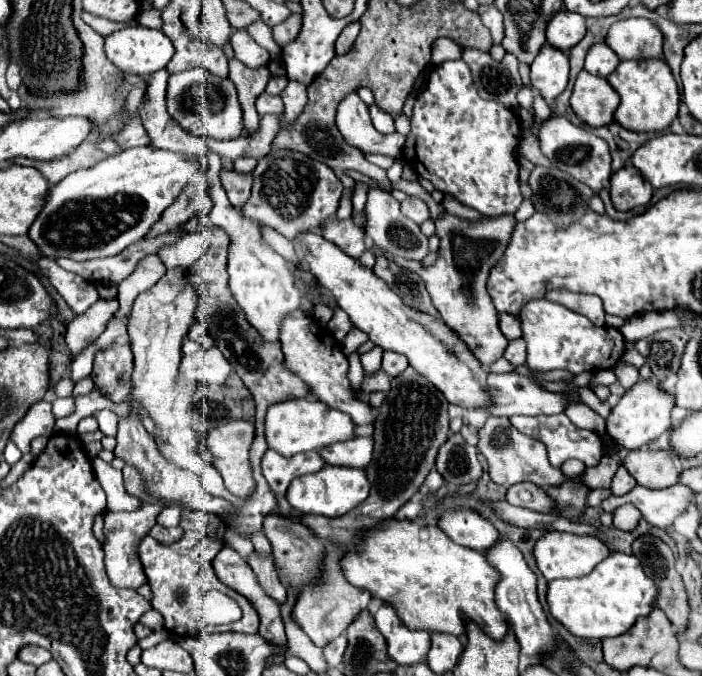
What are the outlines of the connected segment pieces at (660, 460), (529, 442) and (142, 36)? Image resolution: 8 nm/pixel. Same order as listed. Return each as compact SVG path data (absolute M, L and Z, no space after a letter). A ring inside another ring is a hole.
M648 445L628 451L624 467L644 487L670 487L678 483L680 469L674 467L670 449L650 449Z
M488 417L486 419L486 423L480 429L478 451L488 461L488 473L492 477L492 481L496 481L500 485L510 487L520 481L530 481L530 483L536 483L538 487L550 487L550 485L566 483L566 477L562 475L562 471L550 465L546 447L540 441L520 433L506 417Z
M130 25L106 37L104 51L108 59L124 73L150 75L172 59L172 41L158 29Z

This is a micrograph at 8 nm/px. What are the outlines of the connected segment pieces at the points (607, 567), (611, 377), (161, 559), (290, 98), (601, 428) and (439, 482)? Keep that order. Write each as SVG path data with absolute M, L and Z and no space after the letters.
M612 553L590 575L578 579L556 579L548 583L548 607L572 635L582 639L606 639L626 633L638 617L650 615L656 607L658 585L644 573L642 563L634 555Z
M608 369L608 370L596 371L592 382L589 385L589 388L593 390L595 386L600 384L609 386L615 381L616 381L616 376L614 375L612 370Z
M184 531L182 539L176 541L176 543L170 543L170 545L160 543L150 535L146 539L142 539L142 545L140 545L138 551L140 551L142 565L144 565L144 573L148 577L148 585L150 585L152 595L154 595L154 609L162 613L166 629L172 631L174 635L186 637L186 635L194 633L192 619L188 617L188 611L184 609L188 593L190 591L212 591L212 589L226 593L242 609L242 619L226 625L224 631L240 631L240 633L256 633L258 631L260 619L258 619L258 613L254 611L254 607L250 605L250 601L246 597L242 597L240 593L236 593L234 589L230 589L228 585L224 585L222 581L218 581L218 577L214 575L212 561L220 553L220 549L222 549L222 543L212 541L202 531Z
M288 81L286 89L280 93L282 101L284 101L284 119L282 119L282 127L286 127L286 123L292 123L298 115L298 111L306 105L306 85Z
M582 402L570 403L565 414L577 427L597 432L601 437L606 434L605 420Z
M434 469L434 471L430 471L430 475L426 477L426 481L424 481L420 493L422 493L422 495L434 493L434 491L438 491L442 485L444 485L444 479L442 479L442 475L438 475L438 471Z

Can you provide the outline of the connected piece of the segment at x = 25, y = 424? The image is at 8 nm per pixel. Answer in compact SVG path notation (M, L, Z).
M38 401L34 403L32 407L28 407L26 415L14 425L12 429L12 443L18 445L18 449L23 454L30 453L30 443L34 437L40 437L40 435L50 435L54 431L54 417L52 417L52 411L50 411L50 403L48 401Z

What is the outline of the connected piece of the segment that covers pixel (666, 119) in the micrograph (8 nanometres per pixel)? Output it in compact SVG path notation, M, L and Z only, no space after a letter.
M664 59L620 61L620 65L608 75L608 83L622 99L614 119L622 123L622 127L630 127L630 131L664 131L678 115L678 85Z

